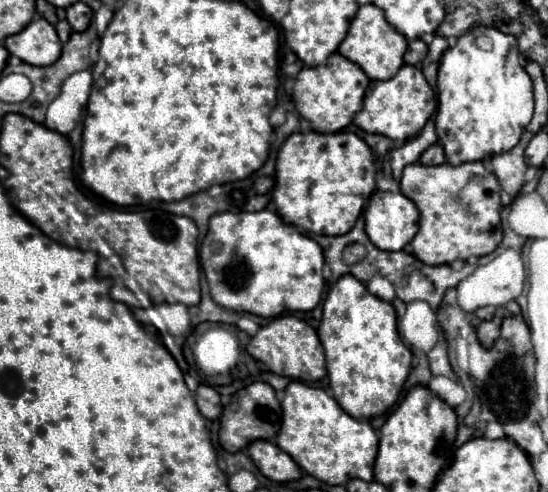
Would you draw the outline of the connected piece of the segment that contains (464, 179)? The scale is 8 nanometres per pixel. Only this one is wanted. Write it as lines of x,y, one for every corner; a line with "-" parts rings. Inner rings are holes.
420,162
410,164
402,172
400,190
404,196
408,196
420,210
420,230
412,240
414,256
428,264
452,264
456,260
466,262
470,256
486,256
492,254
498,244
502,242
502,222
500,222
500,186
496,176
482,164
482,162
468,162
460,166
440,164
440,166
424,166

